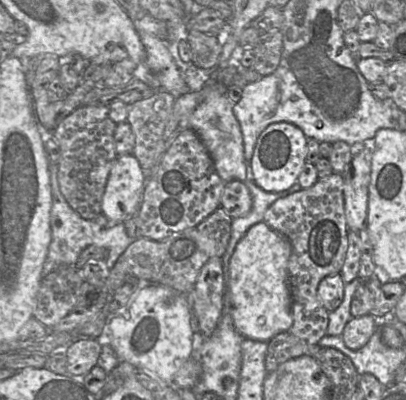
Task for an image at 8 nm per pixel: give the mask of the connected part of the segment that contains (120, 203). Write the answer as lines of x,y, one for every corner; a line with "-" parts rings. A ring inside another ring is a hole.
134,154
118,156
107,180
102,201
103,214
117,223
124,223
129,217
135,217
140,210
147,180
147,173

